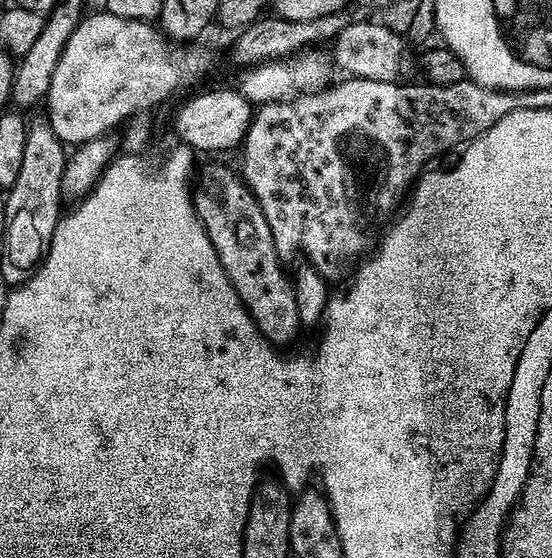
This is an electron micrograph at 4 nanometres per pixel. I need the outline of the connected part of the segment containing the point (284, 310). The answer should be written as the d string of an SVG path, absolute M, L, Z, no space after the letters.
M208 164L197 176L195 173L190 203L222 262L222 270L226 270L242 306L260 333L271 344L292 344L302 333L296 289L289 273L287 276L280 265L282 258L274 246L274 234L270 234L270 222L266 222L262 206L243 179L233 169L232 172L224 164Z

